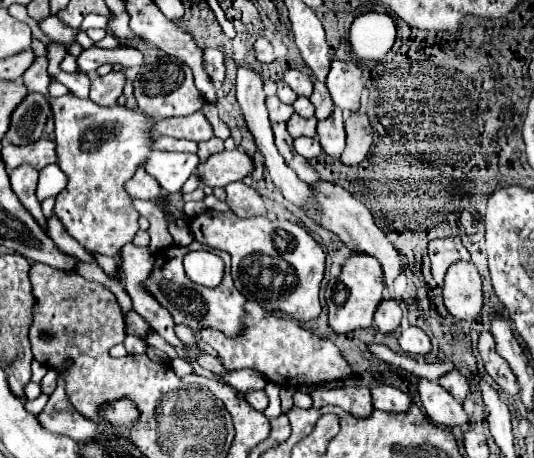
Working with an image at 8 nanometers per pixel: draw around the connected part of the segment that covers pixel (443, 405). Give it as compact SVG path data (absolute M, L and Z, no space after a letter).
M420 379L418 391L420 391L420 399L422 399L422 405L424 405L428 417L436 425L448 427L448 429L468 425L470 417L464 411L462 403L458 403L444 387L440 387L438 383Z

